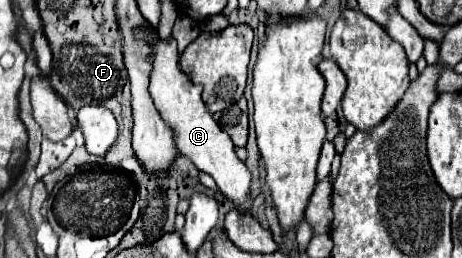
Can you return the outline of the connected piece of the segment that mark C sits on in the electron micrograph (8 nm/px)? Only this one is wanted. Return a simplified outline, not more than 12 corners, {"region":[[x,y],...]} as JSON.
{"region":[[154,36],[150,94],[180,154],[248,214],[250,170]]}

